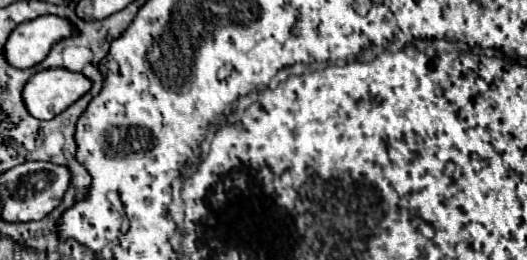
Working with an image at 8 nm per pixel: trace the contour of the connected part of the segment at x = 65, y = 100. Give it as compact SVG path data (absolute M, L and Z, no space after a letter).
M65 67L45 69L25 85L25 103L37 119L53 119L91 91L91 79Z

